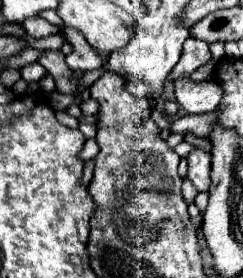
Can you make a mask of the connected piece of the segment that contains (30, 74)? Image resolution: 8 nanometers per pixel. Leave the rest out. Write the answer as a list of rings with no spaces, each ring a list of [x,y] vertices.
[[[30,64],[30,66],[25,66],[21,70],[21,77],[26,82],[36,82],[36,80],[40,80],[40,78],[44,78],[44,74],[46,74],[46,70],[42,68],[42,66],[38,66],[38,64]]]

